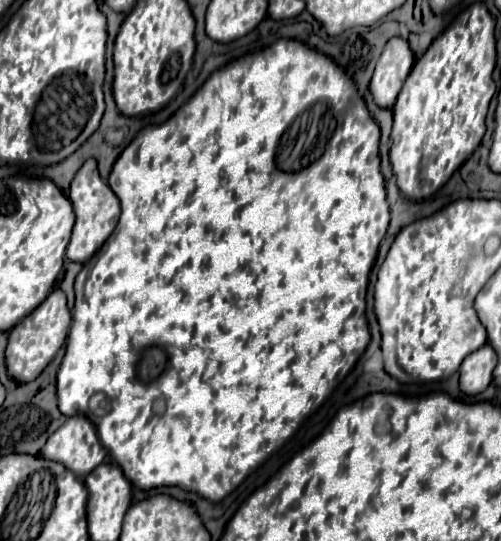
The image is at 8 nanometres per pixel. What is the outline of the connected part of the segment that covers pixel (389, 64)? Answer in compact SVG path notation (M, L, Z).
M393 38L387 42L369 86L373 100L379 108L393 108L393 102L397 102L397 94L401 92L401 86L405 84L413 62L415 56L407 40Z

